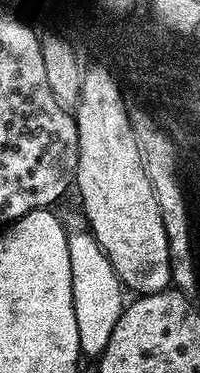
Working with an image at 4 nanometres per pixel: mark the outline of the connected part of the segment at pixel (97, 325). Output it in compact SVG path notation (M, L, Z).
M71 233L67 238L71 266L71 293L73 295L73 309L79 307L77 317L77 333L79 334L79 348L84 356L98 357L103 354L105 345L109 345L109 337L113 333L113 325L121 317L125 306L124 288L115 276L113 265L109 257L99 248L99 242L90 233Z

